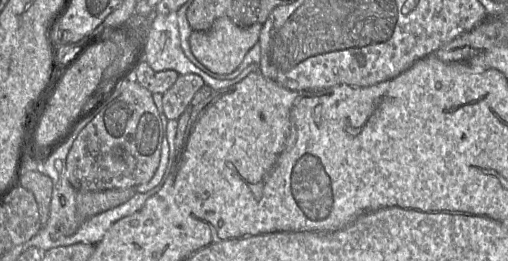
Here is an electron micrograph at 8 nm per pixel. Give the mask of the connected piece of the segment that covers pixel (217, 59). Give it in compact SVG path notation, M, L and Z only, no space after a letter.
M227 17L219 18L207 31L193 31L189 42L193 55L210 71L217 74L232 73L243 61L249 50L258 43L263 24L249 27L236 25Z

